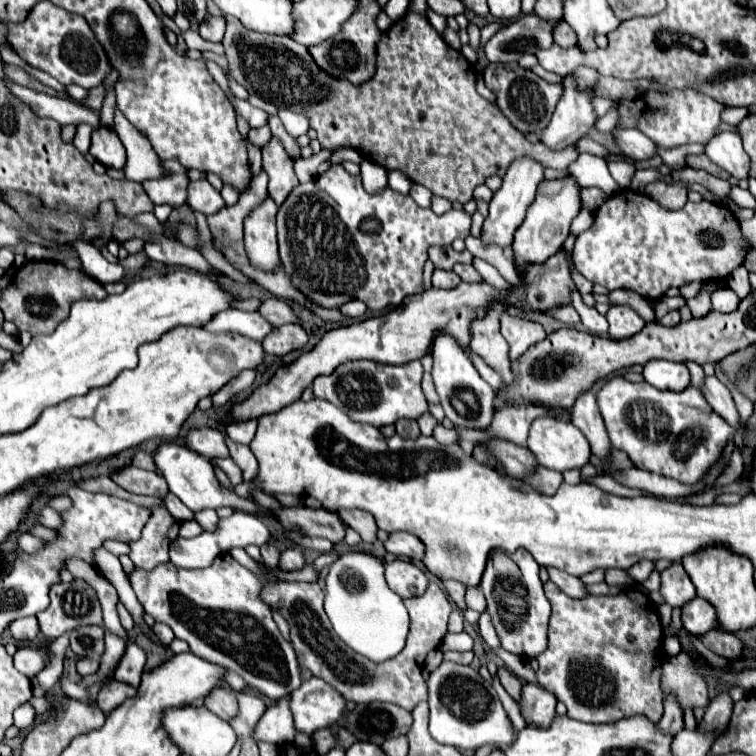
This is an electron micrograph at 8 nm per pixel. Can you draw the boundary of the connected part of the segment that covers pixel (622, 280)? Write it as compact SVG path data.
M620 189L604 201L600 211L594 213L592 227L576 237L572 261L588 281L600 283L610 291L632 289L644 299L660 299L668 287L680 287L688 281L724 281L734 269L744 265L750 251L750 241L742 235L736 215L726 205L712 201L688 201L682 209L672 211L648 195L632 189Z

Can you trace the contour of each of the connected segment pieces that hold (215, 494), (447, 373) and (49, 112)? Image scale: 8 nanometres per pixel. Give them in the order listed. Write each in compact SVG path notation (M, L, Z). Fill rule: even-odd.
M164 443L158 451L152 453L156 467L162 471L164 479L168 481L170 491L194 513L202 509L216 509L216 507L232 507L236 511L246 511L246 513L260 513L262 507L248 499L248 497L238 497L234 489L226 489L214 475L214 469L210 461L190 449L186 449L180 443Z
M438 335L432 343L432 359L434 359L434 365L432 365L432 379L434 379L434 385L436 385L436 391L440 395L440 405L444 407L444 413L446 417L456 423L456 427L472 427L472 429L484 429L492 423L492 417L494 417L494 407L492 407L492 401L496 397L496 391L478 375L472 359L470 359L470 351L466 351L454 337L448 337L448 335ZM458 389L470 389L478 401L478 411L476 413L470 413L470 415L460 415L454 405L452 405L452 395L454 391Z
M4 79L4 85L12 95L16 95L20 101L24 101L38 117L50 117L58 121L60 125L78 125L78 123L88 123L94 129L98 127L98 115L92 113L88 107L78 105L70 99L60 99L60 97L50 97L46 93L34 91L30 87L18 85L10 79Z

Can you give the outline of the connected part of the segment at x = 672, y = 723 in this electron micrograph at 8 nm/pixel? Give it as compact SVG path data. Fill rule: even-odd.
M668 697L664 701L664 717L656 723L656 727L666 733L666 735L676 735L684 729L684 721L682 721L682 709L680 705L676 705L674 697Z

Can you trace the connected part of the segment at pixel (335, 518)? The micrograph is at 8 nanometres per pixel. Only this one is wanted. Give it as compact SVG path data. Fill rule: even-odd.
M284 507L274 511L284 525L296 525L304 529L308 537L324 537L332 543L340 543L346 533L346 525L342 523L340 515L326 509L308 509L308 507Z

